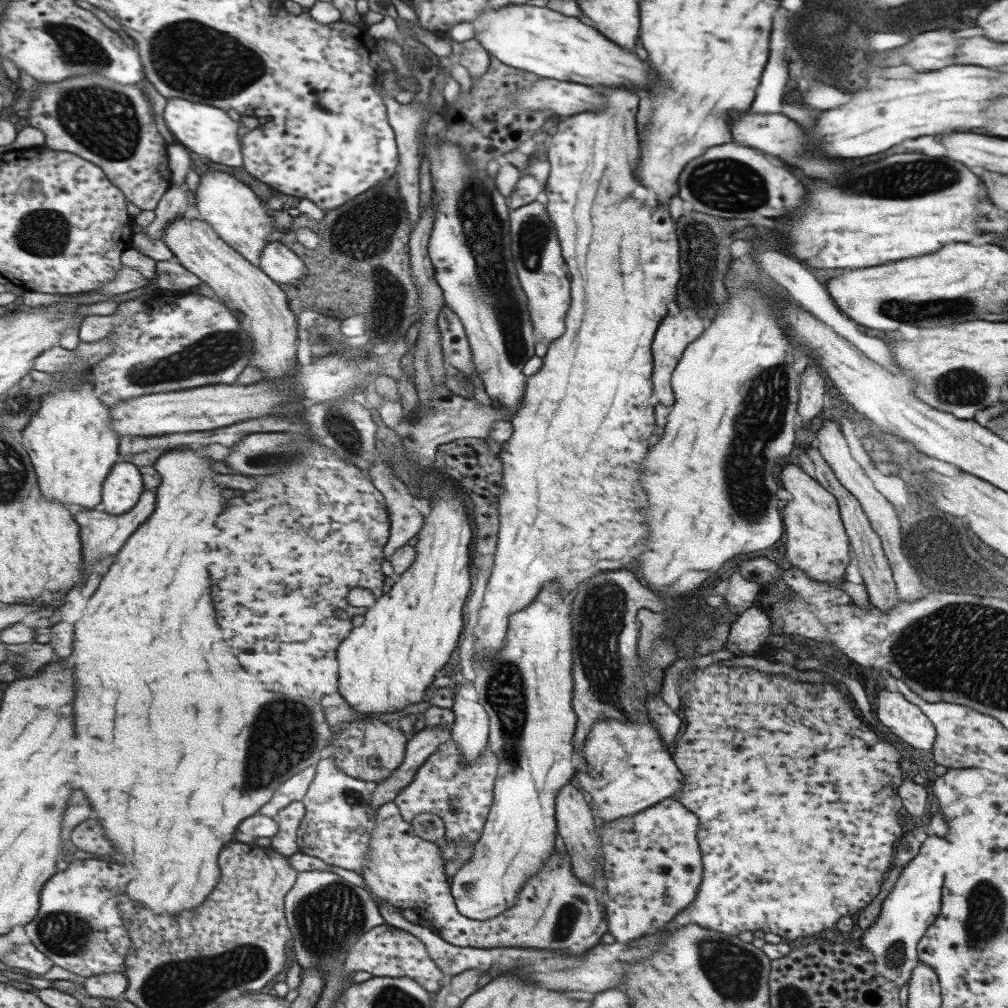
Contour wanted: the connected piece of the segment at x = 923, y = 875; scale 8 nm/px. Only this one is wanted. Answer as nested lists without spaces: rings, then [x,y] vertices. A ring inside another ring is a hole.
[[[928,836],[922,842],[918,855],[905,864],[892,891],[882,901],[881,913],[876,917],[874,925],[864,930],[861,942],[873,953],[874,968],[880,976],[884,976],[897,986],[909,982],[910,975],[919,962],[918,942],[940,913],[940,892],[944,872],[938,870],[938,860],[942,860],[946,850],[948,850],[946,838]]]

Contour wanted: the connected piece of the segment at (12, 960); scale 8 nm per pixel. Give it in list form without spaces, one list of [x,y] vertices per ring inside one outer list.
[[[34,943],[18,945],[16,951],[4,957],[4,963],[16,969],[24,969],[41,976],[50,972],[56,962],[46,953],[42,952]]]

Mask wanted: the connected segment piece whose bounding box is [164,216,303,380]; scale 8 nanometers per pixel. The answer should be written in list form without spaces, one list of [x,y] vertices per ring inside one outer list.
[[[184,216],[167,230],[164,241],[176,253],[181,263],[200,276],[234,310],[244,330],[252,334],[255,354],[252,365],[266,372],[266,380],[290,378],[298,372],[298,343],[302,334],[296,312],[290,308],[288,294],[264,269],[248,260],[241,252],[227,244],[209,223]]]

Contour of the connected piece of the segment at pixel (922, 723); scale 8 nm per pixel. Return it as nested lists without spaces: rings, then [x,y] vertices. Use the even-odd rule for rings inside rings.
[[[889,690],[878,692],[878,720],[912,748],[932,749],[937,740],[937,730],[920,710],[901,693]]]

